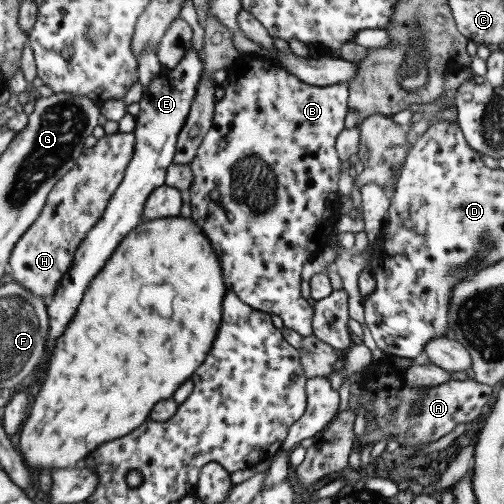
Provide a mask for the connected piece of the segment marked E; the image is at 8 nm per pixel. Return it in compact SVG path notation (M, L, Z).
M198 44L186 50L186 56L174 66L176 72L159 72L159 74L144 89L139 101L140 112L135 116L136 128L134 133L134 154L126 166L124 178L116 188L102 214L102 218L92 226L86 238L76 248L72 268L62 276L54 295L48 300L49 336L47 337L47 354L38 370L26 381L26 391L31 395L46 377L47 359L53 352L55 341L63 334L70 319L74 317L84 291L88 289L90 281L102 270L106 261L114 254L124 237L136 228L142 221L142 212L148 196L159 186L165 184L168 167L173 163L176 154L178 134L183 129L190 112L192 101L196 96L196 89L203 72L203 58L198 53Z

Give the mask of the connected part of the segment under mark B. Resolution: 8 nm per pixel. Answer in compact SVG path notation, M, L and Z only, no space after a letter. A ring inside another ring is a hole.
M256 60L256 62L258 62L258 66L252 68L254 70L252 74L254 74L254 82L258 82L258 88L230 88L230 78L228 78L228 86L224 88L225 94L215 106L213 126L204 135L204 140L200 143L194 160L189 163L193 172L193 181L185 194L192 206L192 220L208 236L214 252L220 258L222 276L227 290L236 293L242 302L256 310L261 310L269 315L280 316L286 328L297 332L302 338L307 338L313 334L313 308L300 295L302 282L300 272L302 264L313 258L317 251L324 248L336 228L335 221L339 214L338 206L340 203L338 180L341 172L340 164L342 164L338 154L336 154L336 138L345 127L345 117L348 114L349 83L340 82L340 84L332 86L312 86L307 82L302 82L292 73L288 73L278 64L270 66L262 60Z

